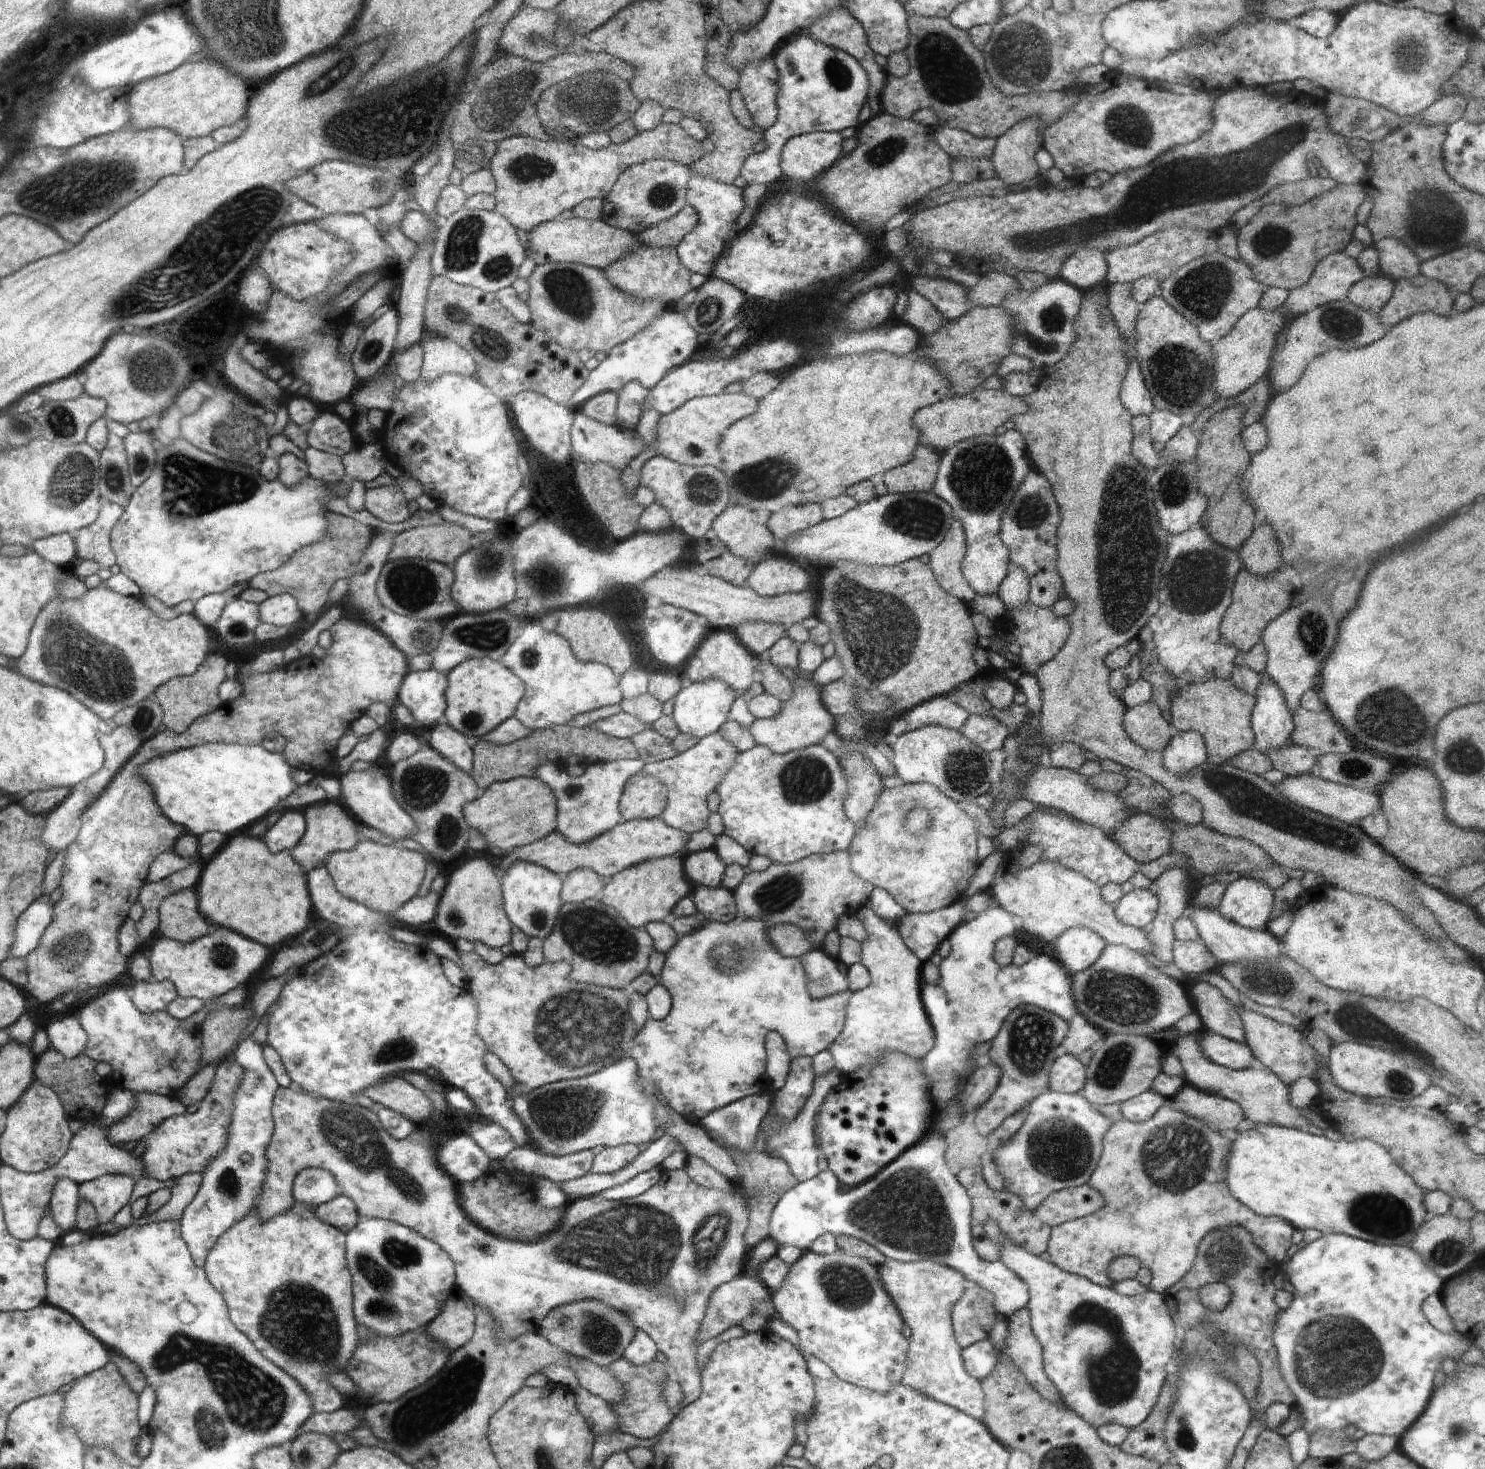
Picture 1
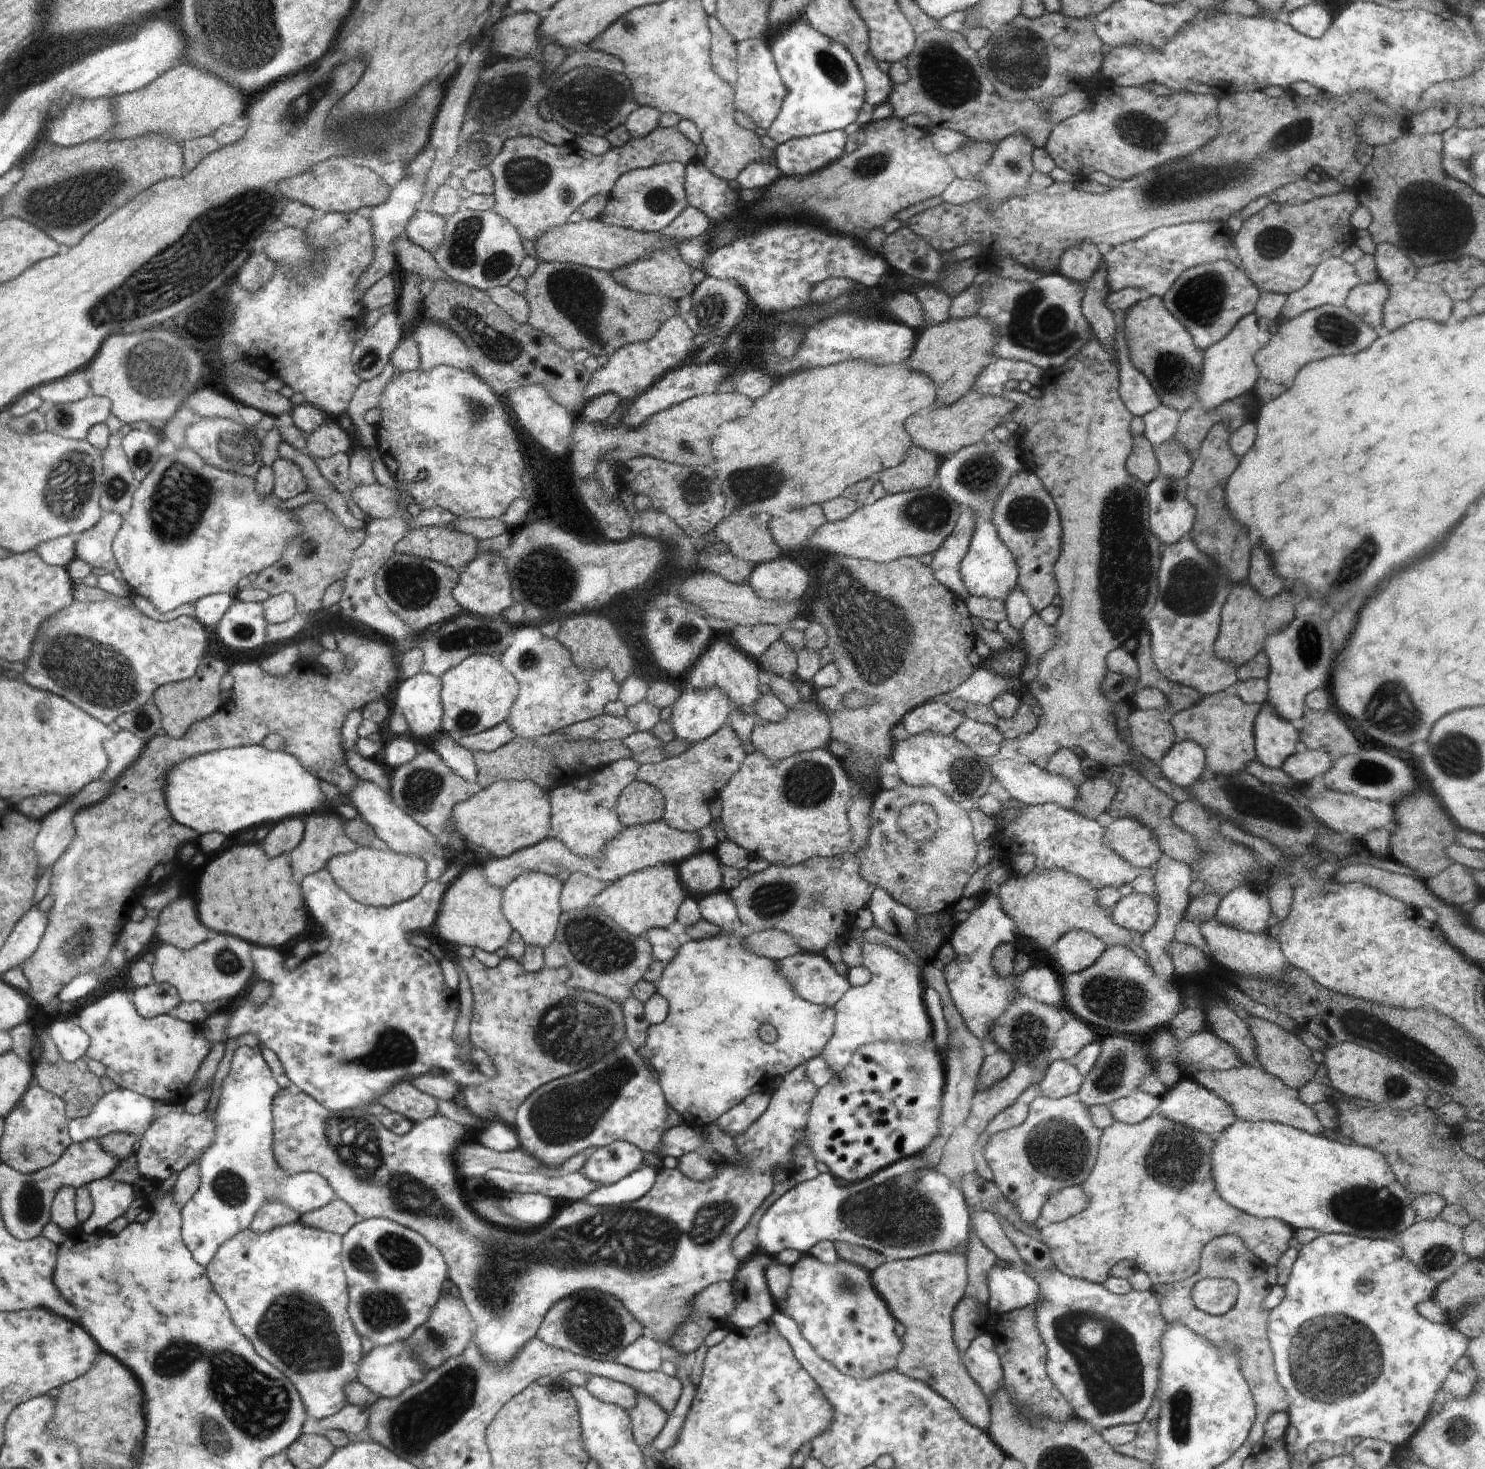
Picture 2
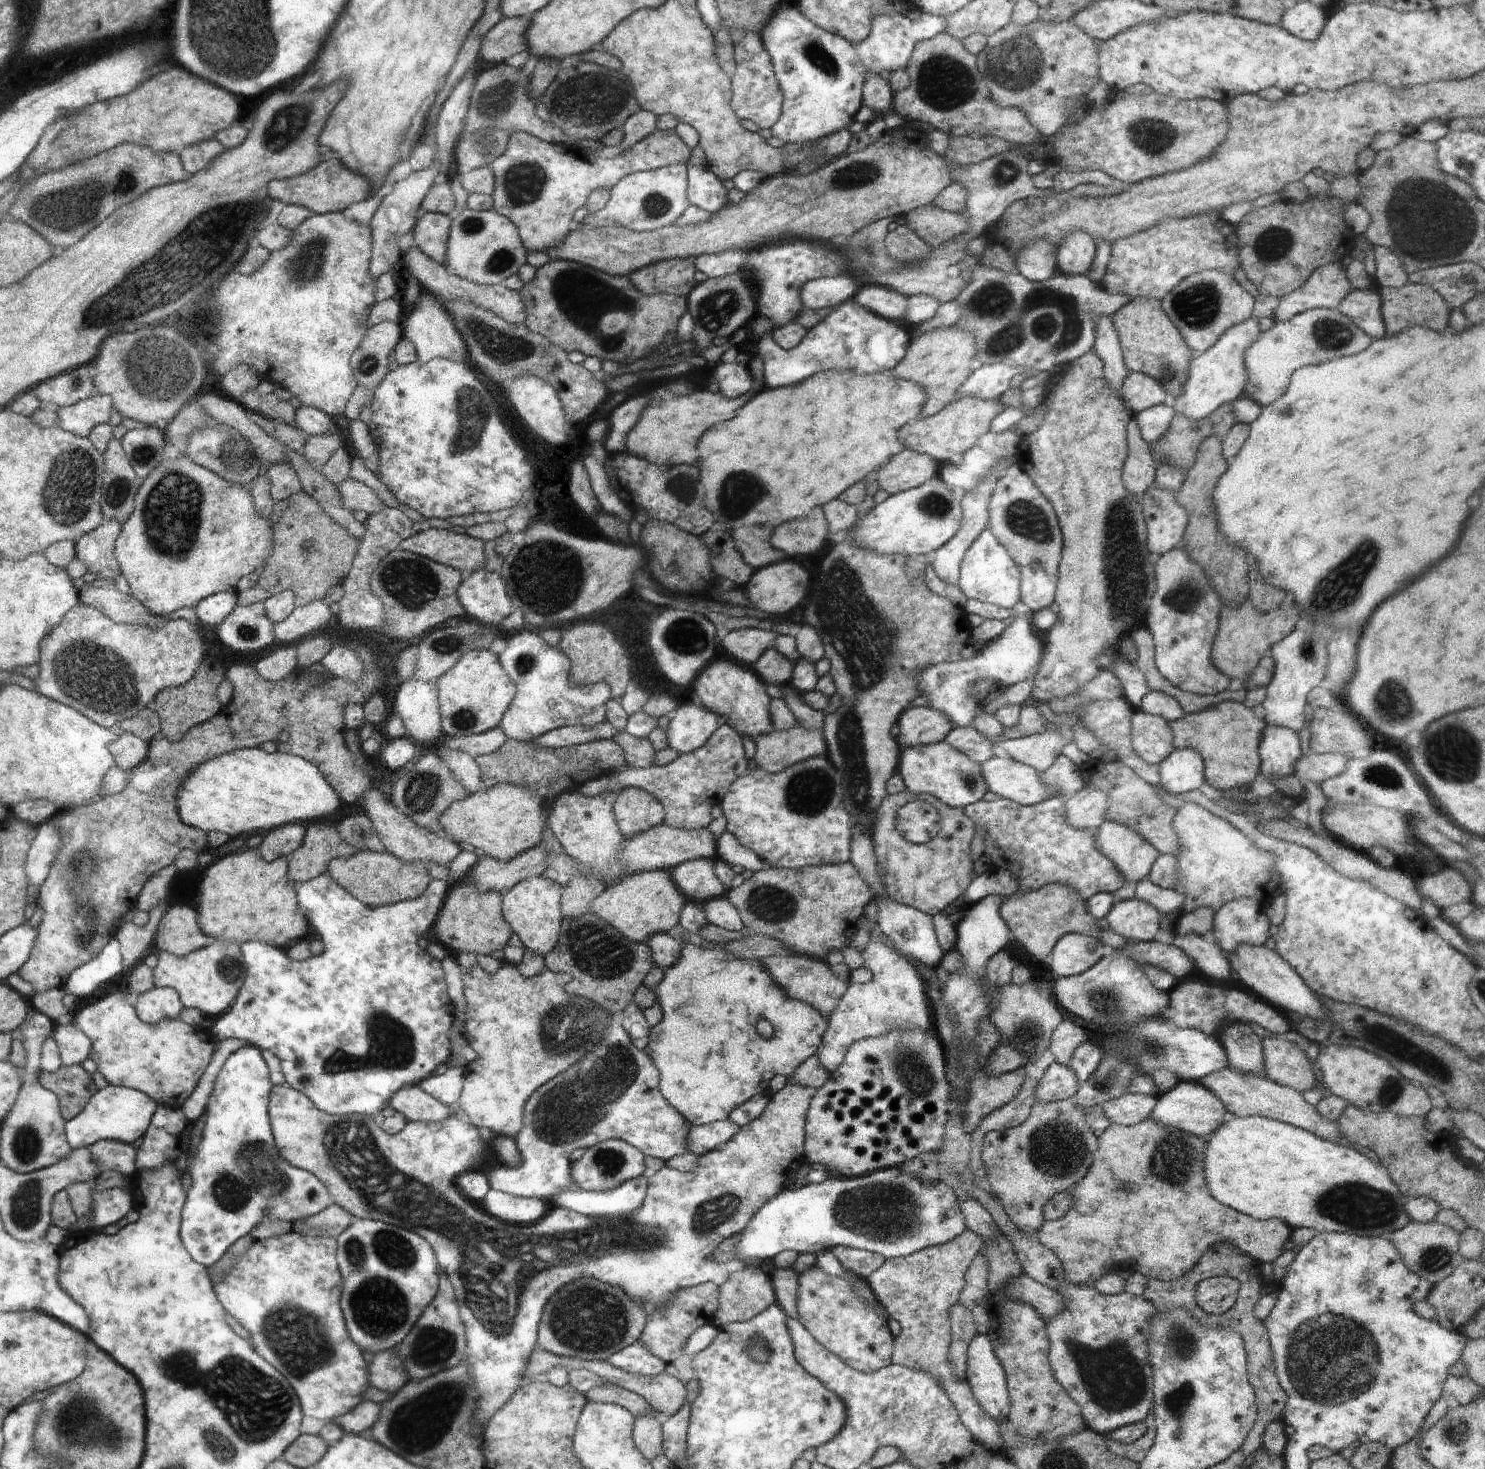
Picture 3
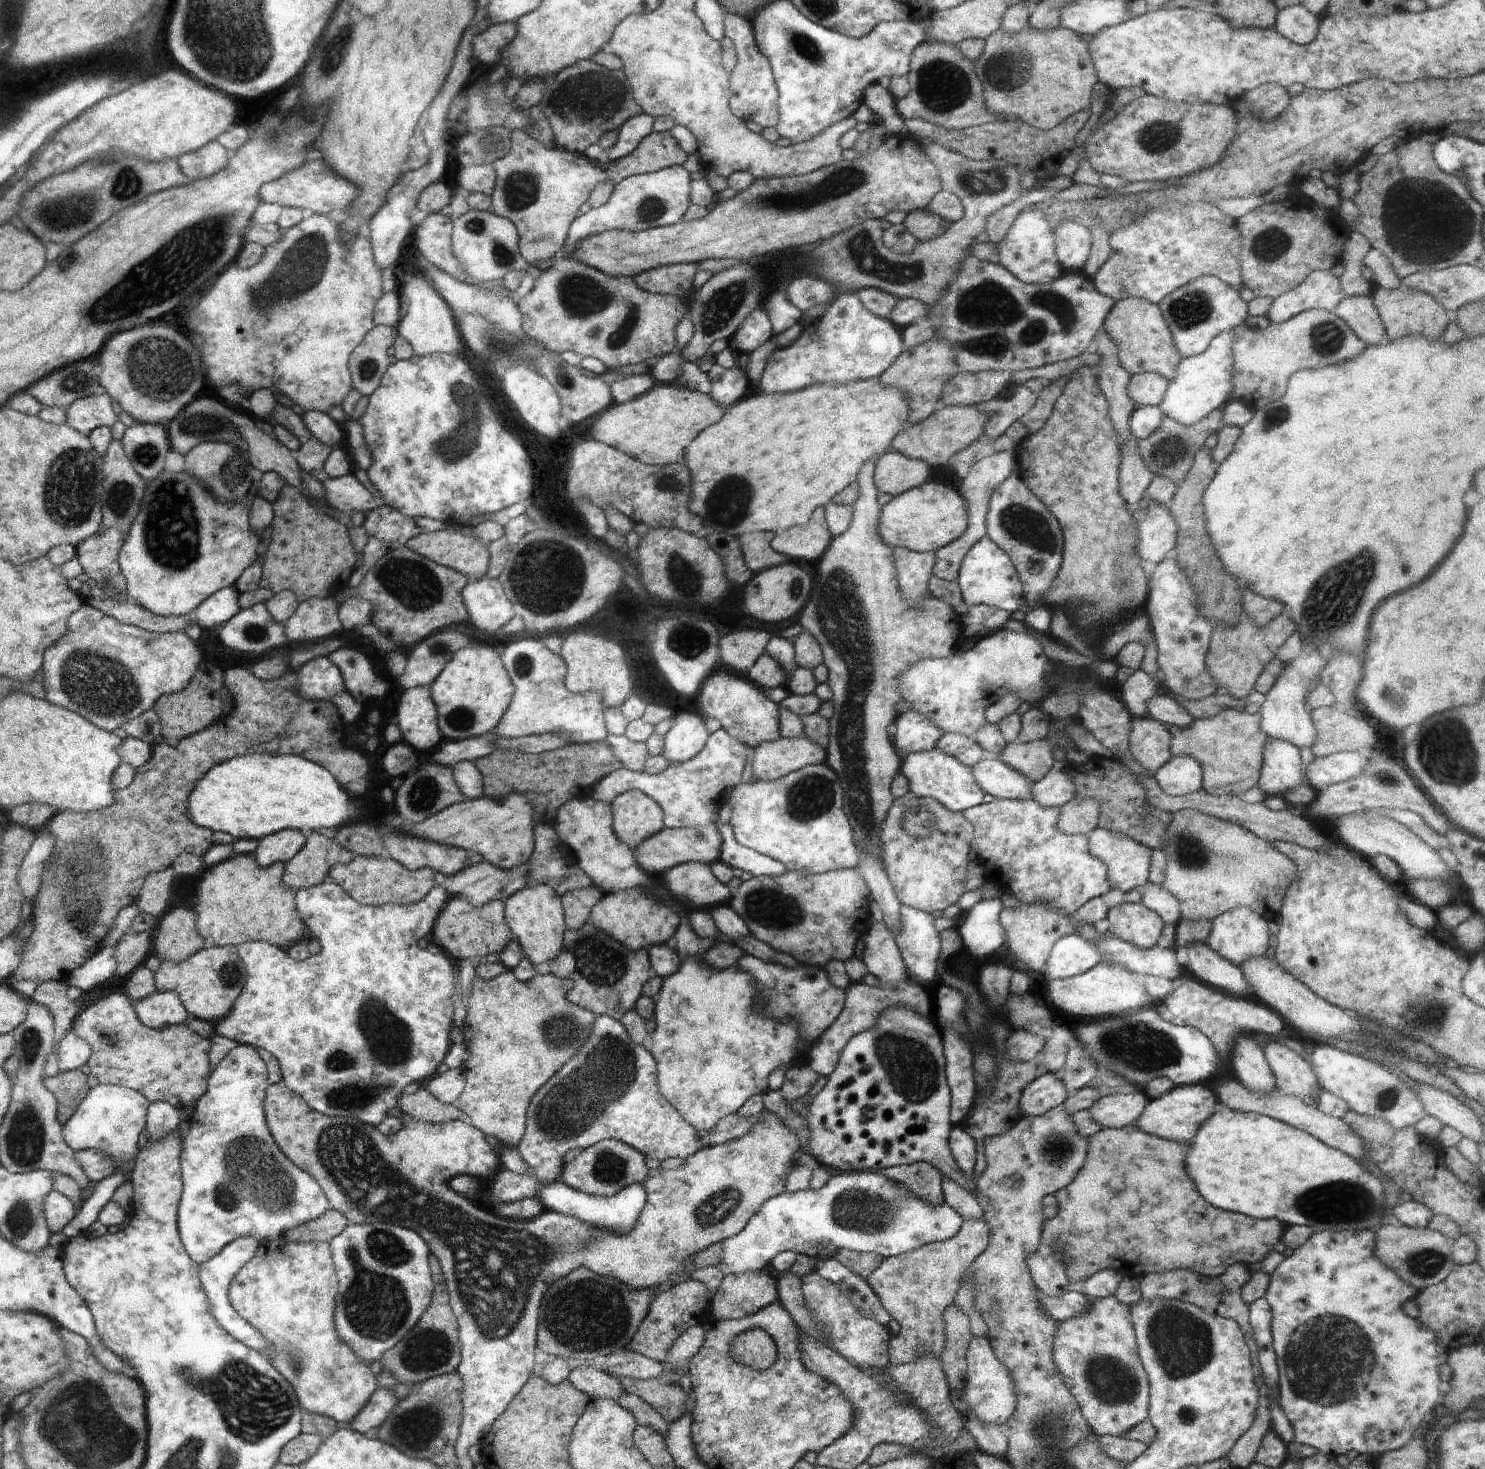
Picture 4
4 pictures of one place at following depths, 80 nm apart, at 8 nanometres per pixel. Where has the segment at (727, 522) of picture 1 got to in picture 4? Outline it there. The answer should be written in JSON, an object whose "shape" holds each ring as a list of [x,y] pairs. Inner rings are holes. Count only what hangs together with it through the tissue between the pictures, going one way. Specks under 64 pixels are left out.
{"shape":[[[754,532],[742,534],[738,539],[746,566],[754,573],[773,566],[786,564],[790,560],[785,554],[776,552],[770,544],[774,538],[772,532]]]}

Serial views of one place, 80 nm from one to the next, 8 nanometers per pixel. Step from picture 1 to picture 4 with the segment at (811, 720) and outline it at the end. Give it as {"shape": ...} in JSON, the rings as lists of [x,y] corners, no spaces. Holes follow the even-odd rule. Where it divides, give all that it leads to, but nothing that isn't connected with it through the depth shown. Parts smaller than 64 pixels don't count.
{"shape":[[[805,733],[761,742],[755,746],[755,753],[753,776],[762,780],[777,779],[803,766],[824,763],[827,759],[827,750]]]}

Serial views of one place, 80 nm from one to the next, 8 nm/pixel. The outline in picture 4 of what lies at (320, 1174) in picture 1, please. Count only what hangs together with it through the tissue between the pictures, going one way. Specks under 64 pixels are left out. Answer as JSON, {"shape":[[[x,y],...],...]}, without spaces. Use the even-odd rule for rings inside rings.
{"shape":[[[237,1044],[228,1054],[215,1066],[215,1069],[208,1074],[208,1088],[206,1092],[194,1104],[195,1109],[190,1120],[185,1124],[185,1134],[183,1136],[183,1150],[181,1157],[181,1174],[183,1180],[183,1192],[181,1202],[179,1203],[178,1222],[181,1235],[181,1241],[184,1243],[185,1250],[194,1258],[194,1262],[201,1264],[208,1262],[217,1256],[229,1242],[240,1237],[254,1237],[259,1242],[280,1237],[288,1229],[296,1228],[308,1221],[324,1214],[326,1210],[332,1208],[328,1196],[322,1192],[321,1183],[314,1180],[308,1172],[296,1168],[282,1152],[277,1145],[277,1141],[272,1138],[265,1117],[265,1098],[268,1088],[268,1066],[261,1058],[260,1051],[250,1045]]]}

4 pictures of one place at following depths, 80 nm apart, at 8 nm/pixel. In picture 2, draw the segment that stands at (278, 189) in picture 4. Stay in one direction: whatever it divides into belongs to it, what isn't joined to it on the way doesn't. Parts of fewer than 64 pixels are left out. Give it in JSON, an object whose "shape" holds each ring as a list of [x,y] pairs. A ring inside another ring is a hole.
{"shape":[[[330,158],[306,174],[278,183],[279,191],[288,200],[301,202],[322,213],[354,213],[362,206],[381,205],[390,197],[393,187],[386,185],[380,174],[374,174],[370,168],[360,168],[348,158]]]}

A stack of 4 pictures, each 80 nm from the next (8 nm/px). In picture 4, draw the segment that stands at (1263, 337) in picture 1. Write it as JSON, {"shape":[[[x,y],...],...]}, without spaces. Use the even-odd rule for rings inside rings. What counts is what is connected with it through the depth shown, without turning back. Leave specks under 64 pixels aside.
{"shape":[[[1233,329],[1222,331],[1216,338],[1212,338],[1208,348],[1197,355],[1184,357],[1177,366],[1175,376],[1167,383],[1167,391],[1158,406],[1165,412],[1165,416],[1177,420],[1184,426],[1190,426],[1201,421],[1213,410],[1224,407],[1234,388],[1233,344],[1236,340]]]}

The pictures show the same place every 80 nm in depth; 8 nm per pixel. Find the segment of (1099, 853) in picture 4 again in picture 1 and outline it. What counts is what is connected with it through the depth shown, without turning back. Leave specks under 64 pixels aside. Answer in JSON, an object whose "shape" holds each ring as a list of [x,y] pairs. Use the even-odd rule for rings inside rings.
{"shape":[[[1148,813],[1132,814],[1111,835],[1139,863],[1152,862],[1172,850],[1171,828],[1164,820]]]}

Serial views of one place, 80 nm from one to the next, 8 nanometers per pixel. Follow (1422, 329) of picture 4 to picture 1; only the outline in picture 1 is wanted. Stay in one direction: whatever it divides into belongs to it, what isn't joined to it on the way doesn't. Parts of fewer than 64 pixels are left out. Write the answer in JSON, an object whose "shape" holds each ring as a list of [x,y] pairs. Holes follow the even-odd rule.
{"shape":[[[1426,277],[1400,279],[1395,284],[1392,298],[1382,307],[1378,317],[1387,328],[1417,312],[1450,314],[1454,296],[1443,282]]]}

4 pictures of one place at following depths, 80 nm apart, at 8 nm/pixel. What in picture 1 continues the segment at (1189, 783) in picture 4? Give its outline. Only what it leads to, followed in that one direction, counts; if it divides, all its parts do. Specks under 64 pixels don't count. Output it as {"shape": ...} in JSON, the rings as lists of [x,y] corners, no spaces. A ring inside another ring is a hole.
{"shape":[[[1194,731],[1177,732],[1162,753],[1165,769],[1179,777],[1208,760],[1204,739]]]}

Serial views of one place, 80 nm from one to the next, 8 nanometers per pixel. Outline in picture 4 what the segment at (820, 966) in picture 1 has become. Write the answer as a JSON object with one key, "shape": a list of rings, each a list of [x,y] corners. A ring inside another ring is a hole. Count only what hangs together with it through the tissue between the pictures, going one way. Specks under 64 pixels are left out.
{"shape":[[[740,956],[734,959],[744,970],[752,972],[758,980],[761,997],[766,1006],[763,1007],[769,1017],[783,1019],[788,1017],[798,1021],[803,1028],[803,1039],[809,1044],[816,1042],[817,1038],[828,1028],[840,1014],[845,1003],[845,992],[834,986],[822,967],[798,964],[787,967],[778,963],[765,961],[755,956]]]}

